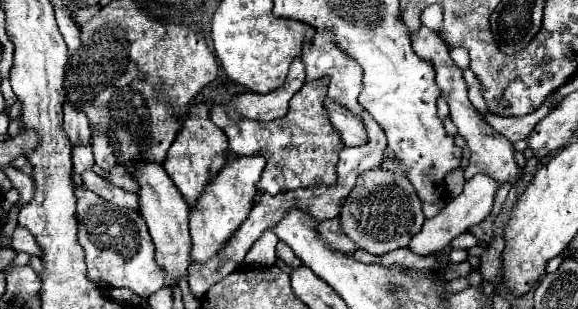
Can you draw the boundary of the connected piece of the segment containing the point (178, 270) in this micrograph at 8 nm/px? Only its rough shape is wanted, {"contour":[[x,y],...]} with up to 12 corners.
{"contour":[[160,162],[118,164],[174,286],[190,258],[190,208]]}

